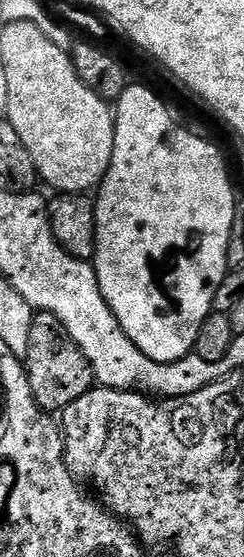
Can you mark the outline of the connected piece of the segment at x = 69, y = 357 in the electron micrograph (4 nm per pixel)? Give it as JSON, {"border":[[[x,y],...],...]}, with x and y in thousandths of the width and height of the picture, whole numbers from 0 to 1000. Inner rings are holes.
{"border":[[[156,560],[131,578],[131,601],[115,607],[115,636],[98,641],[115,686],[131,693],[139,718],[180,740],[250,741],[332,709],[361,707],[389,695],[385,666],[344,643],[328,621],[295,614],[262,578],[193,560]]]}

